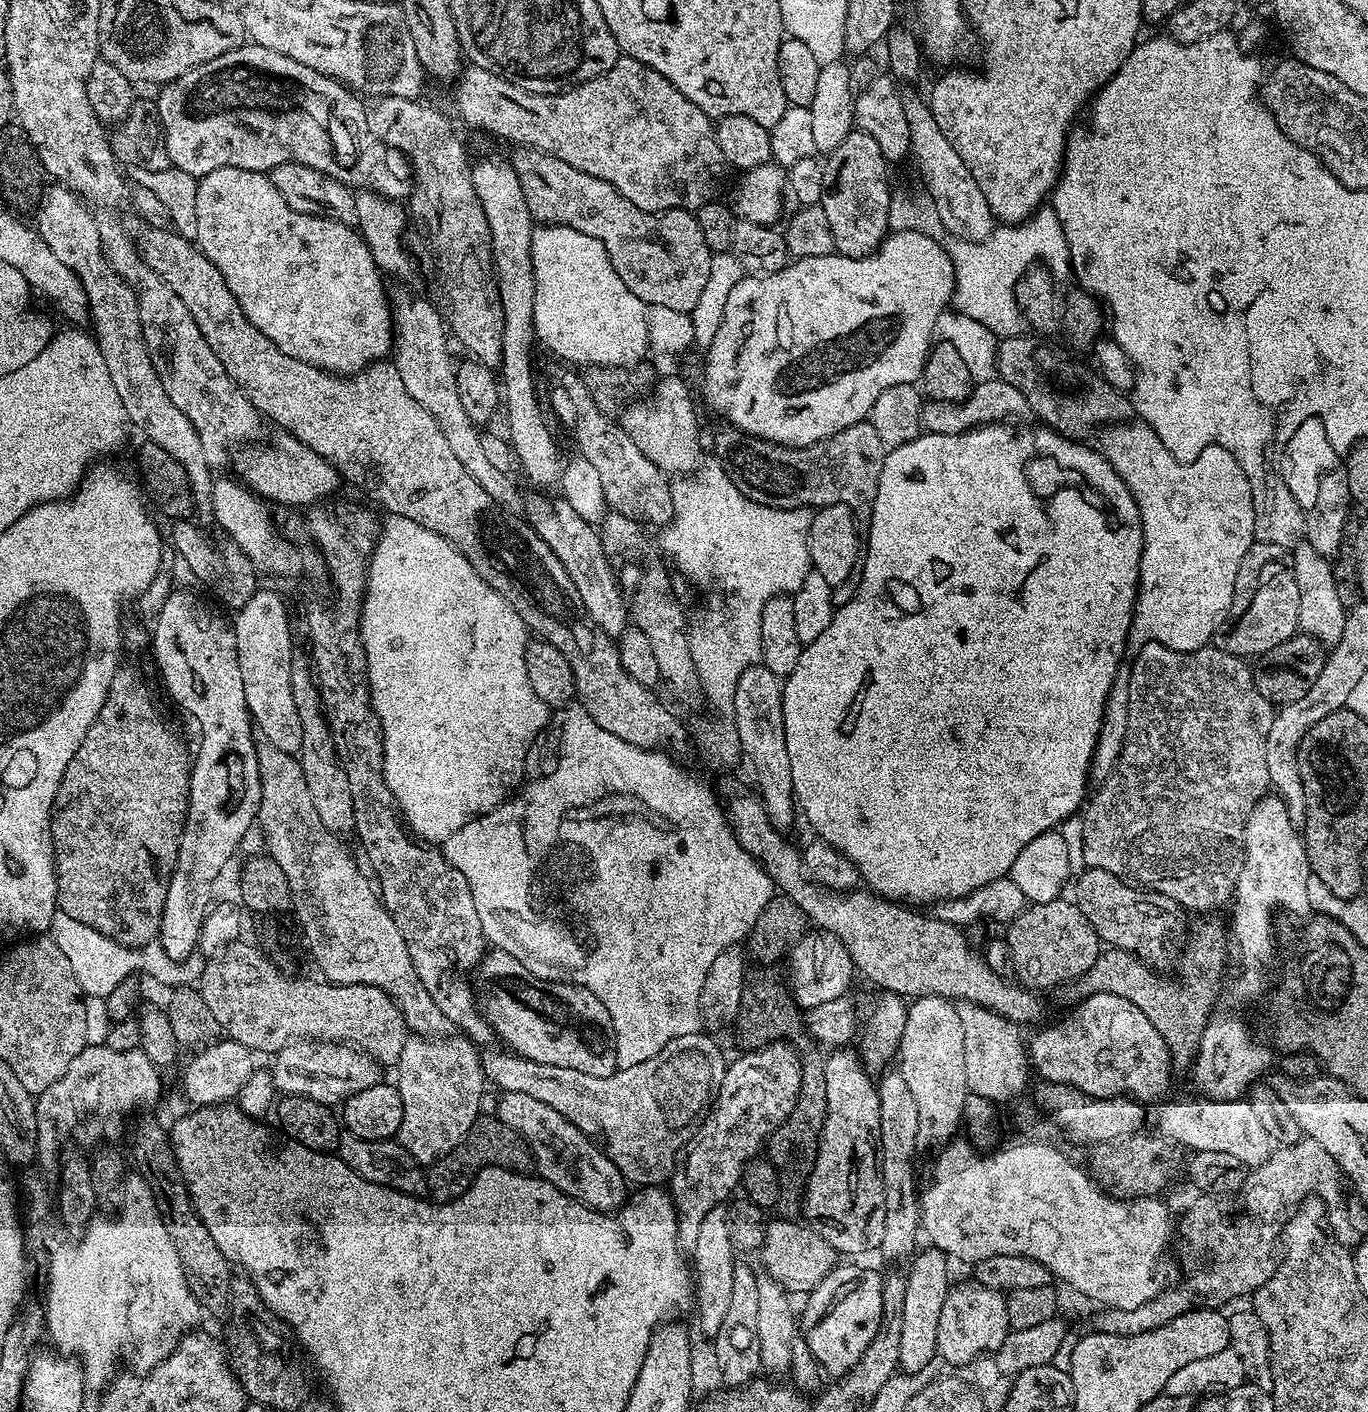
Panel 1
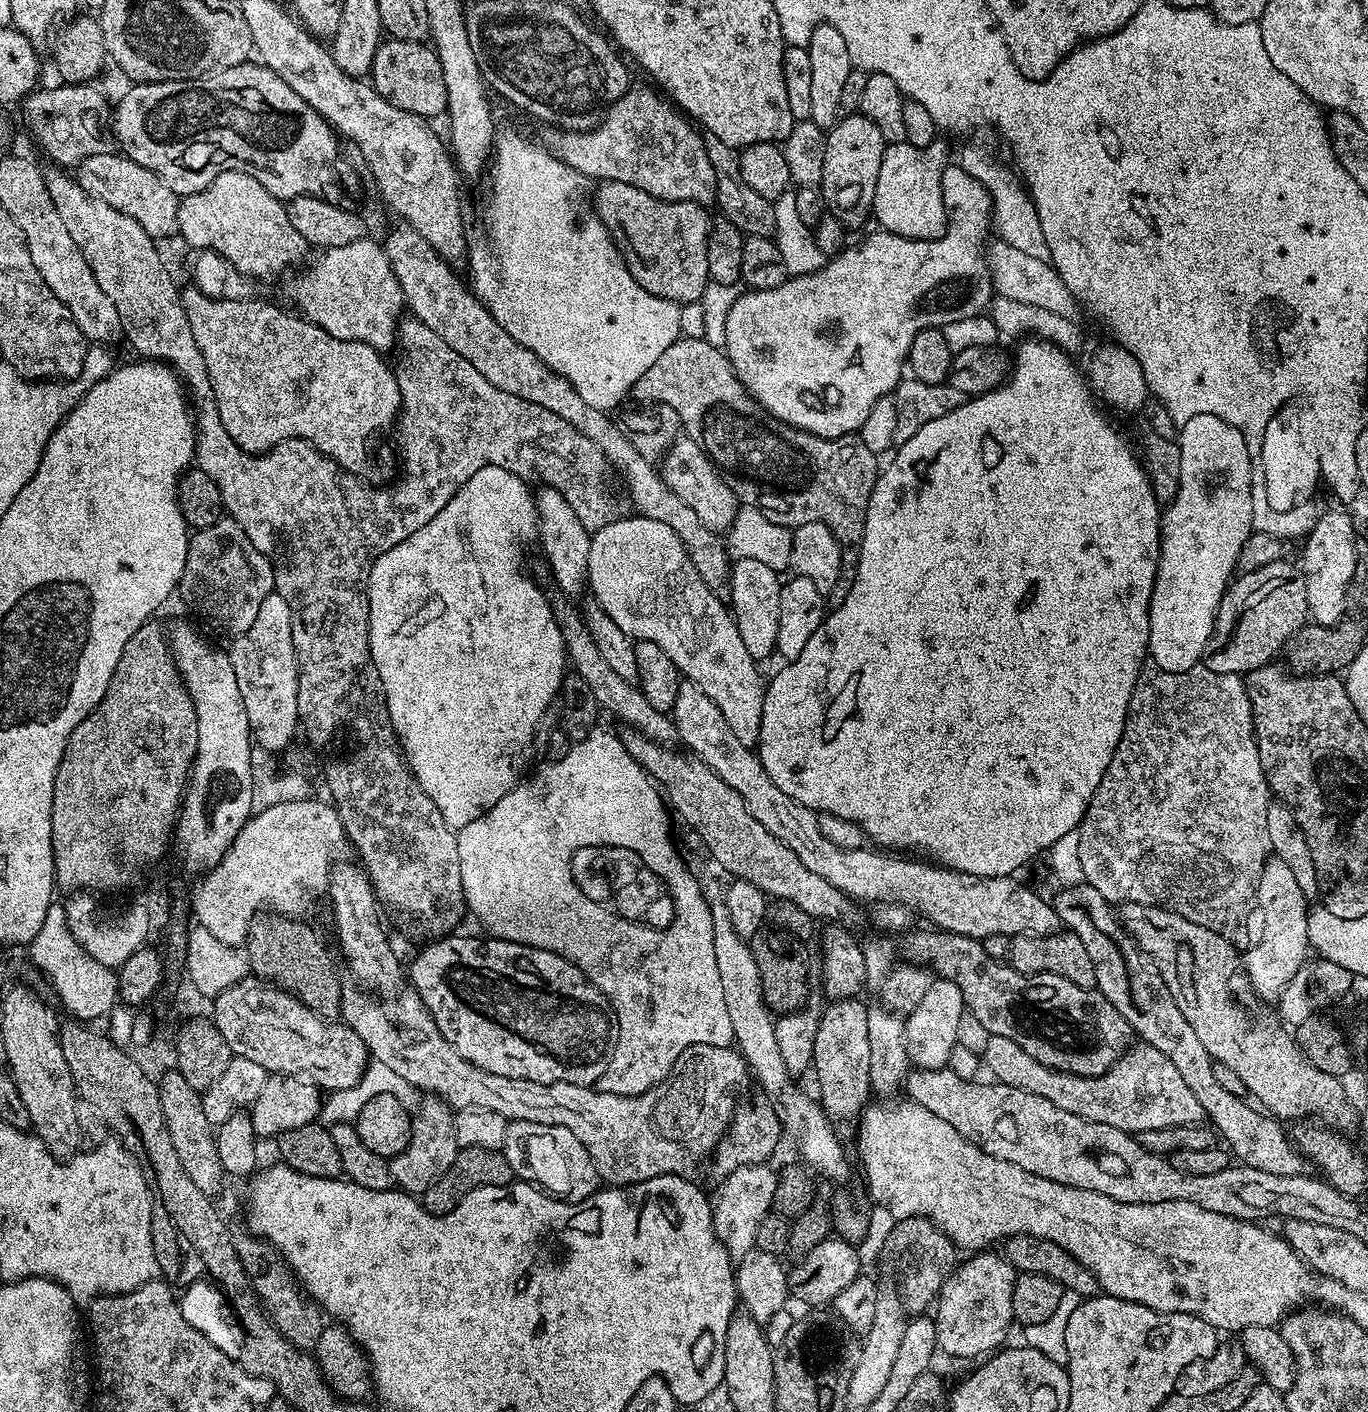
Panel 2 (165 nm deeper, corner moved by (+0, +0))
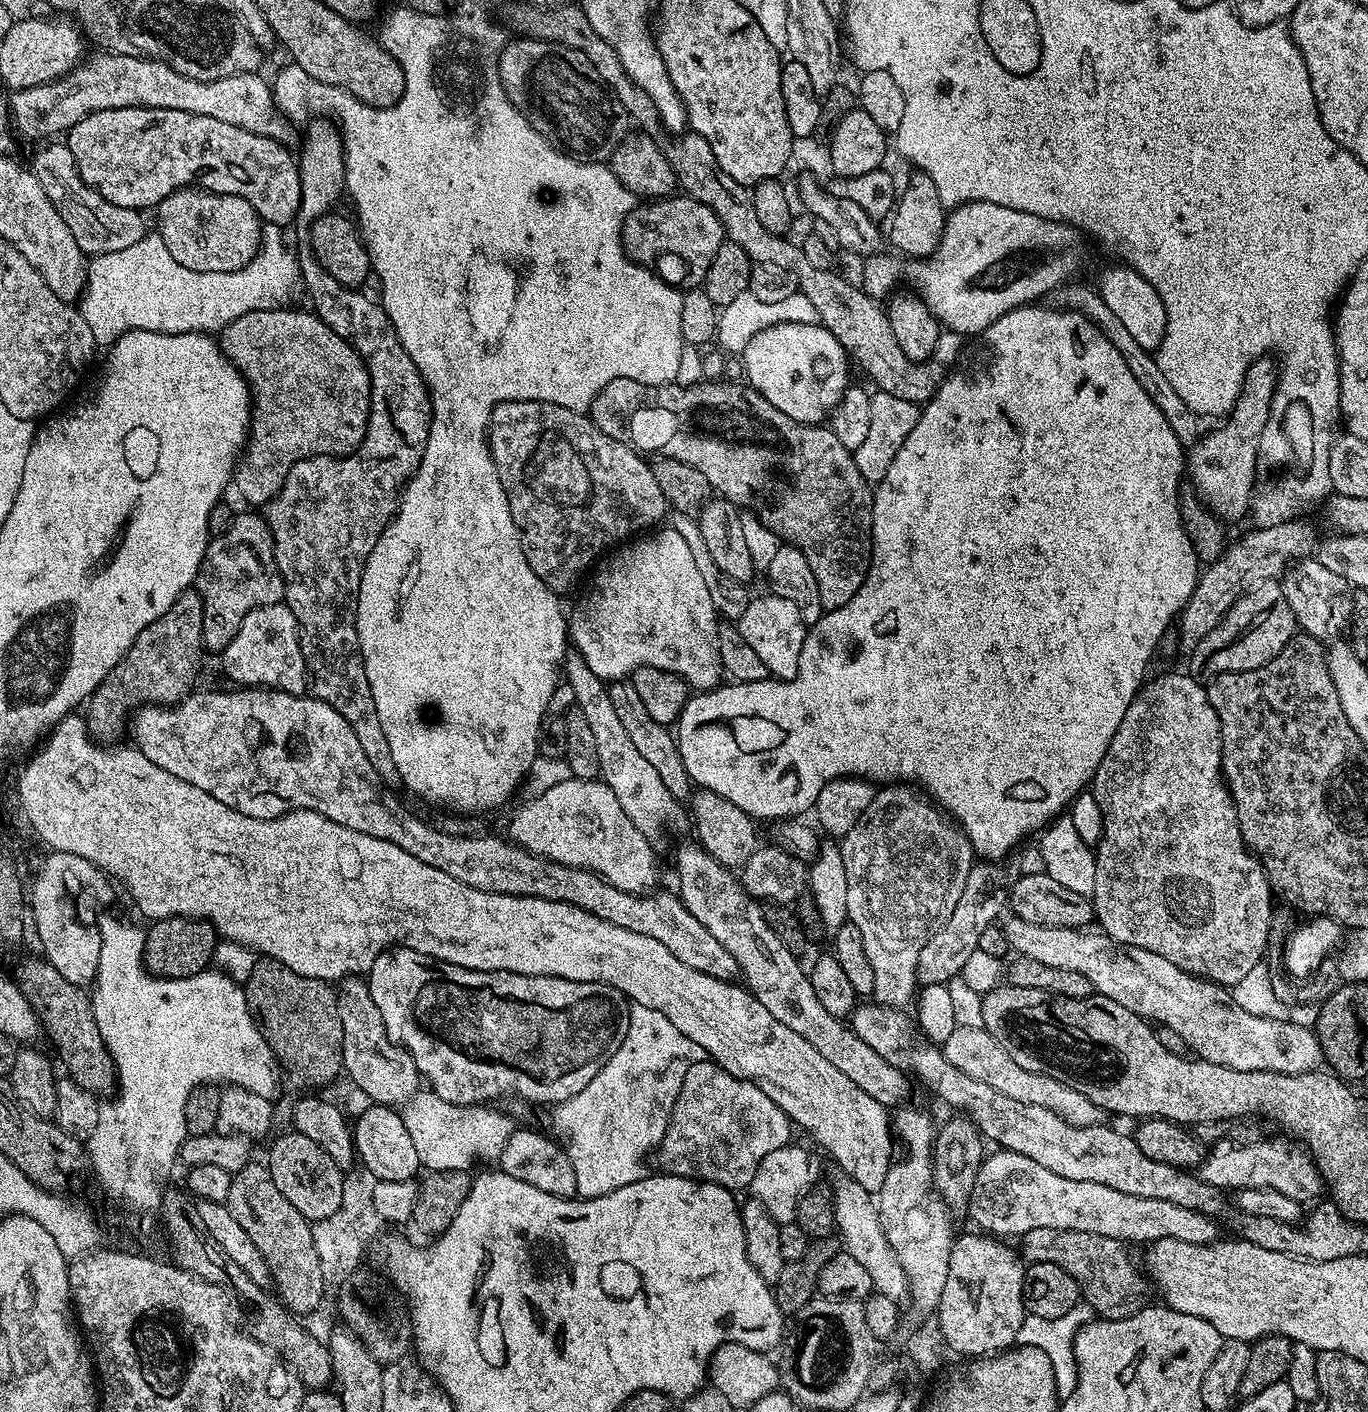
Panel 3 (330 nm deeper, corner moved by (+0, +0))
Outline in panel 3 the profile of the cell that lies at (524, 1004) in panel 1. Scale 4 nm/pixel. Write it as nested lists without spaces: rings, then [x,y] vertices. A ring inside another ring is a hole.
[[[399,946],[386,948],[376,955],[372,967],[366,973],[366,981],[370,996],[374,1000],[374,1006],[378,1006],[378,1011],[382,1014],[382,1022],[385,1023],[385,1032],[389,1039],[412,1056],[427,1087],[451,1104],[480,1106],[485,1102],[492,1102],[495,1096],[500,1096],[503,1092],[513,1092],[514,1095],[521,1096],[524,1100],[533,1100],[536,1104],[559,1106],[574,1094],[581,1092],[586,1087],[586,1082],[590,1082],[590,1078],[594,1078],[594,1074],[598,1074],[598,1070],[602,1070],[604,1063],[618,1050],[628,1029],[630,1001],[627,996],[609,984],[570,982],[566,978],[558,978],[557,976],[527,976],[513,972],[479,972],[462,966],[444,964],[441,960],[435,960],[426,954],[418,954],[418,950]]]

